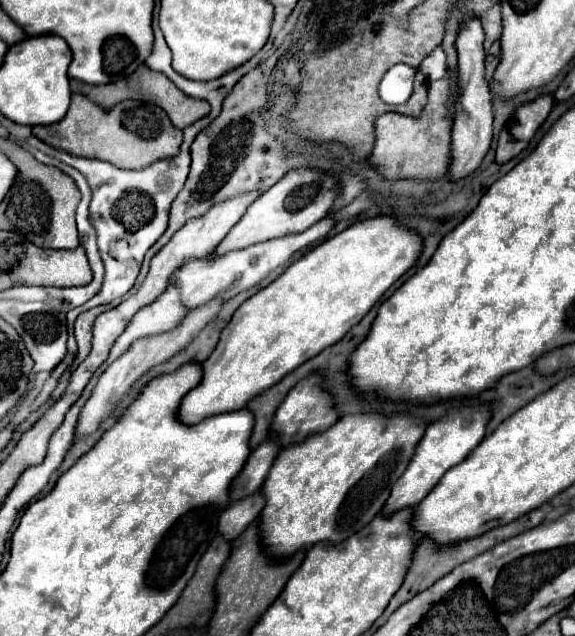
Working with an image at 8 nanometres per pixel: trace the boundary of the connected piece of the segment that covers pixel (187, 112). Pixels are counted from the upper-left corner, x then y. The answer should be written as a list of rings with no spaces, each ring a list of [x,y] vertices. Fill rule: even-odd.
[[[140,64],[136,68],[134,74],[130,74],[128,78],[118,78],[116,82],[108,84],[108,86],[88,86],[86,82],[76,82],[74,78],[70,78],[70,88],[72,92],[84,92],[92,102],[96,104],[102,104],[104,108],[112,108],[112,104],[118,104],[120,100],[144,100],[144,102],[152,102],[156,106],[160,106],[162,110],[166,110],[166,114],[170,116],[172,124],[180,130],[184,130],[186,126],[190,126],[192,122],[204,118],[208,112],[210,112],[210,106],[208,102],[204,100],[198,100],[198,98],[188,98],[182,90],[178,90],[174,86],[174,82],[170,78],[166,78],[164,74],[156,72],[156,70],[150,70],[146,64]]]

